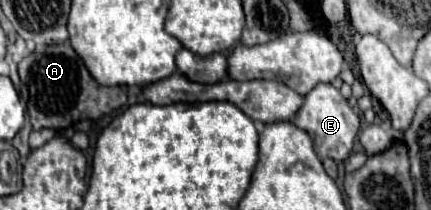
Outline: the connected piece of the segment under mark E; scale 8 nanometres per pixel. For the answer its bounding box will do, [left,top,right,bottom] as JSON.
[294,84,360,162]

